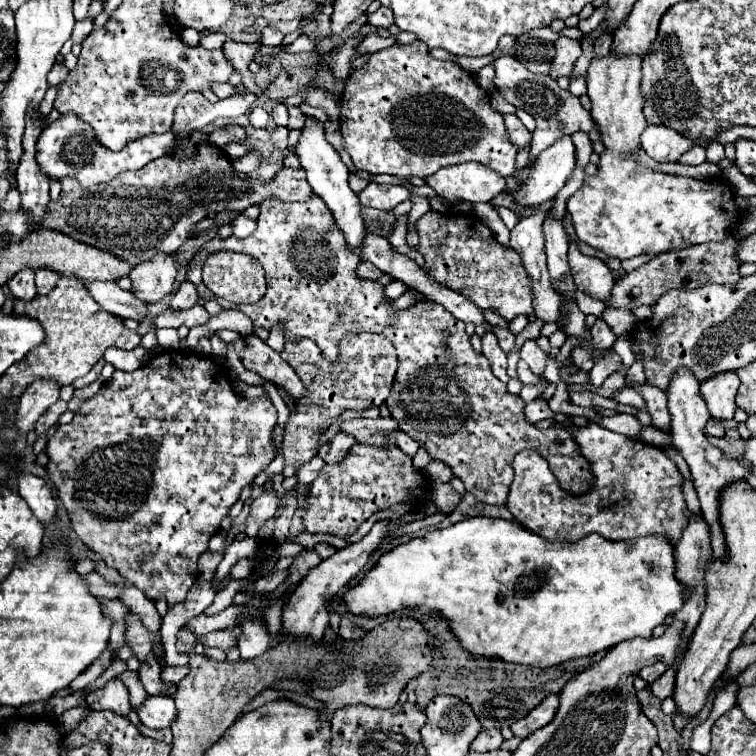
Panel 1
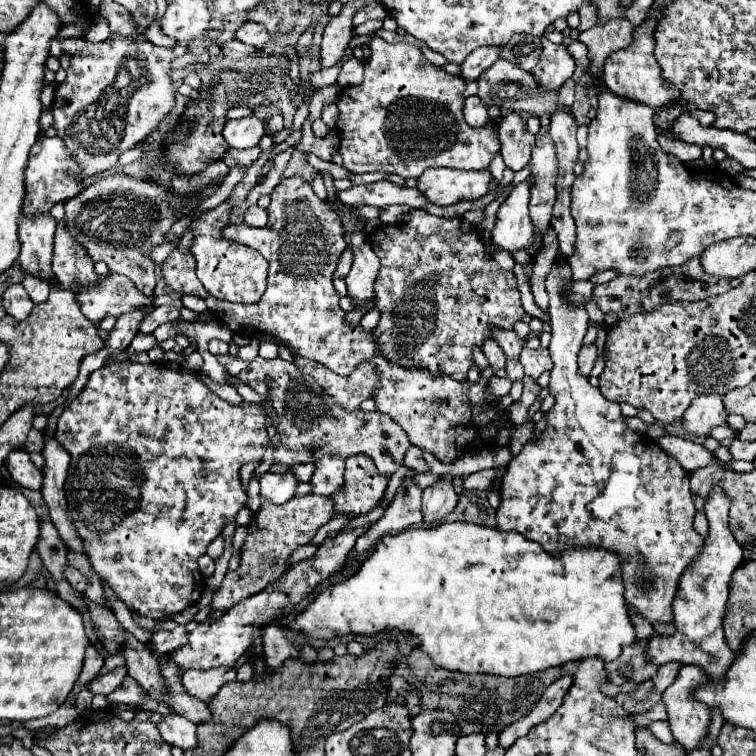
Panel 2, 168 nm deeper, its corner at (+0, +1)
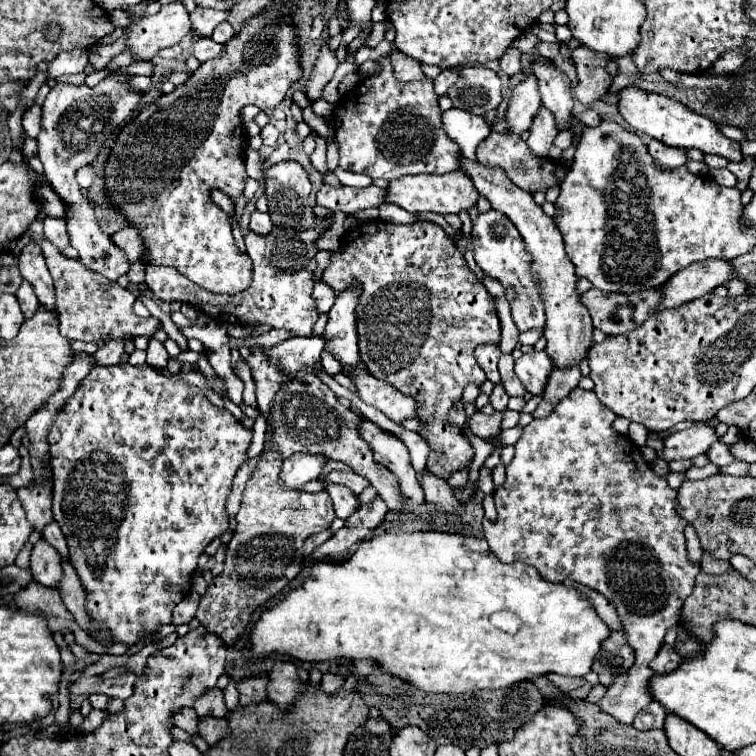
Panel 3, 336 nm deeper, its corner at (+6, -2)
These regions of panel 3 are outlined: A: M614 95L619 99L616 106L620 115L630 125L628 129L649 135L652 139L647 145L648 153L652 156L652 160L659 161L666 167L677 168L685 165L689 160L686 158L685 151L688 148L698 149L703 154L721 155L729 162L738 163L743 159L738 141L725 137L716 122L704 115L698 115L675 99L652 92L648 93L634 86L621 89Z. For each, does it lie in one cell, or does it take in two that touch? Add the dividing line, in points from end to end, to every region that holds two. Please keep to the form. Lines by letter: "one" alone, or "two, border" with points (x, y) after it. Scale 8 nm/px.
A: two, border (652, 138), (660, 140), (669, 146), (681, 147), (684, 150)

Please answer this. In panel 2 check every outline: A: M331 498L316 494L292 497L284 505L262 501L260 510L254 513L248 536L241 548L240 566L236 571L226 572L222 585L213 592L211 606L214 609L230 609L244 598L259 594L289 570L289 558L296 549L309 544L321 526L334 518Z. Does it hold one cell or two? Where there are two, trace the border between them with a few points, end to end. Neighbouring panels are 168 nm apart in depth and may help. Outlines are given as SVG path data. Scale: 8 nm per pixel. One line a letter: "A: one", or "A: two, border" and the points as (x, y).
A: one

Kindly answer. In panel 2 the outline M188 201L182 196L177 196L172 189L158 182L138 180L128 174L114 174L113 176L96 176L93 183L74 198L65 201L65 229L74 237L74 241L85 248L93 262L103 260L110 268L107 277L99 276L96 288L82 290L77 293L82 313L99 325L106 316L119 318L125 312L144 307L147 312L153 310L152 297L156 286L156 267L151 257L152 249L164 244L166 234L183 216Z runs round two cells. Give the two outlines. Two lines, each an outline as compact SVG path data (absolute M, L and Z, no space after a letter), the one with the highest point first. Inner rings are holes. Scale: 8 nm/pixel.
M128 174L113 176L96 176L93 183L74 198L65 201L65 229L74 237L74 241L85 248L93 262L103 260L111 273L122 274L136 285L136 288L149 298L152 298L156 286L156 267L151 257L152 249L164 244L166 234L183 216L188 201L177 196L172 189L158 182L138 180Z
M111 272L107 277L99 276L99 284L96 288L77 293L82 313L97 325L106 316L117 319L125 312L141 307L149 312L153 310L151 299L140 292L128 277Z

